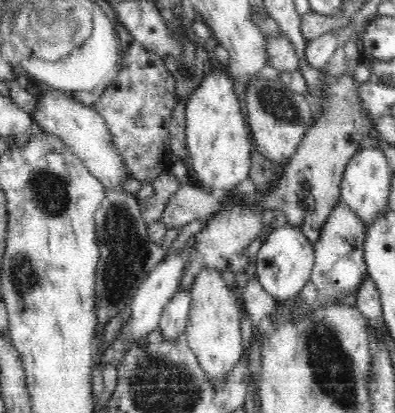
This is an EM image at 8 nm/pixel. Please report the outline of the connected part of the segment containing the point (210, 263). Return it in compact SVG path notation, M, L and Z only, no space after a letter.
M347 65L345 75L325 77L323 111L315 115L315 121L304 131L303 141L268 192L259 192L250 182L239 184L235 192L229 193L209 190L194 182L177 187L165 205L163 219L159 220L169 229L180 229L191 221L209 223L192 237L195 249L185 267L179 290L189 291L194 279L205 269L245 271L251 264L246 250L264 229L262 211L265 209L279 210L287 217L288 225L299 229L309 241L318 241L332 207L340 201L340 185L347 163L361 150L365 137L375 129L374 120L362 105L362 84L354 81L354 71L355 65Z

